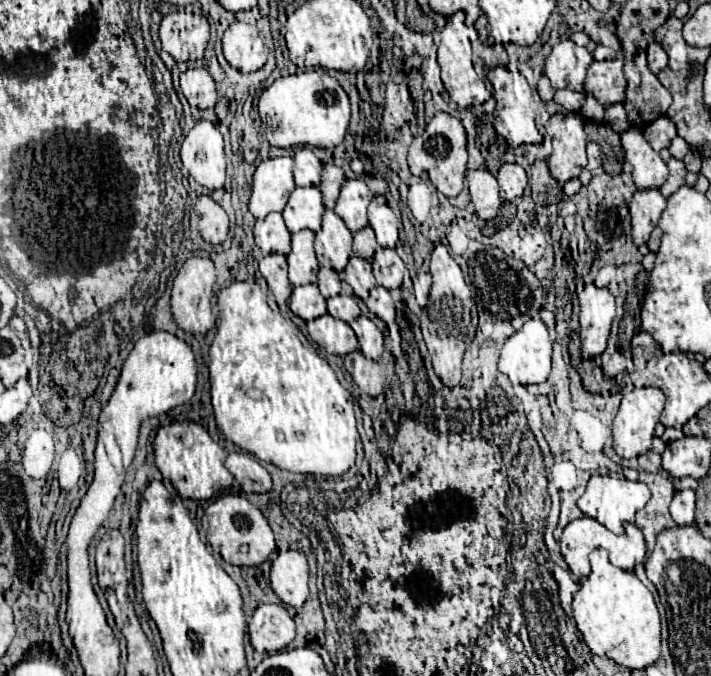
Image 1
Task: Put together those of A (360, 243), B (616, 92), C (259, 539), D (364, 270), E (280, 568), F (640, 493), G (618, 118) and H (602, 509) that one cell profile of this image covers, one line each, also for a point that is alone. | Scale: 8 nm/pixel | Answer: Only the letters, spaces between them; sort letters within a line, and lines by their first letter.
A
B
C
D
E
F H
G

